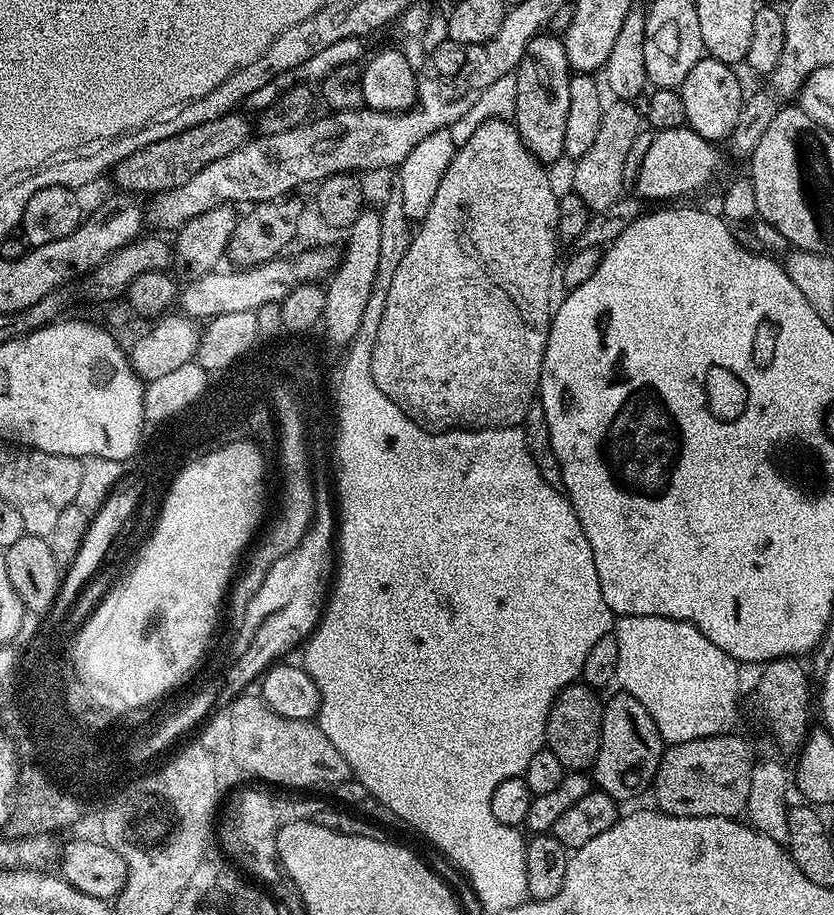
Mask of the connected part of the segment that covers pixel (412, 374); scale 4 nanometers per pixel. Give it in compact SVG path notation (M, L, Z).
M501 118L482 122L478 126L478 130L471 134L470 140L465 145L455 149L455 156L442 176L442 182L438 186L438 192L434 196L433 204L429 208L429 212L419 221L418 227L415 229L412 241L410 242L410 250L406 250L406 254L402 257L402 262L398 262L398 270L394 270L394 279L390 282L390 290L386 294L386 310L382 310L382 322L378 322L378 338L374 338L374 350L372 351L372 373L374 374L374 382L378 386L378 390L382 390L382 394L386 394L386 398L390 398L390 402L394 402L406 413L416 424L423 424L429 430L475 430L477 428L515 428L523 425L526 414L530 410L530 406L534 403L538 396L540 386L540 371L542 370L542 362L544 361L544 351L546 350L546 342L548 341L548 331L552 325L552 314L554 311L554 299L552 300L552 271L557 271L558 260L556 264L556 244L558 245L558 192L552 189L552 180L548 177L549 169L536 159L528 147L525 146L520 131L516 129L515 123L511 119Z

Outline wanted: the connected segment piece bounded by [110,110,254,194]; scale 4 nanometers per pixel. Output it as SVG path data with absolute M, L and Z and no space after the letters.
M227 112L222 118L214 118L214 122L202 122L202 126L182 130L182 134L174 134L174 138L162 138L162 142L154 142L154 146L142 146L142 150L134 150L130 158L124 158L116 164L110 173L110 179L124 194L155 194L186 186L186 182L190 182L198 170L206 170L210 162L218 162L218 158L234 154L234 150L253 139L253 121L249 117L247 120L242 112Z

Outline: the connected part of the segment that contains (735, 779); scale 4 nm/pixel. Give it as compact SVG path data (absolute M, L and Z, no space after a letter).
M732 735L698 738L694 742L682 742L665 747L664 757L660 759L656 779L652 781L650 789L651 795L656 795L655 807L661 812L669 812L671 816L689 816L690 818L739 817L748 807L750 774L752 773L754 755L752 756L751 746L742 737Z

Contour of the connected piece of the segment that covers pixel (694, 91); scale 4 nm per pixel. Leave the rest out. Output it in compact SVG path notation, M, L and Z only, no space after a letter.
M705 58L699 60L694 70L690 70L690 74L686 74L686 78L680 83L678 91L682 106L686 106L687 127L702 134L702 138L713 142L727 141L735 130L746 99L746 91L740 85L736 72L737 69L731 64Z

